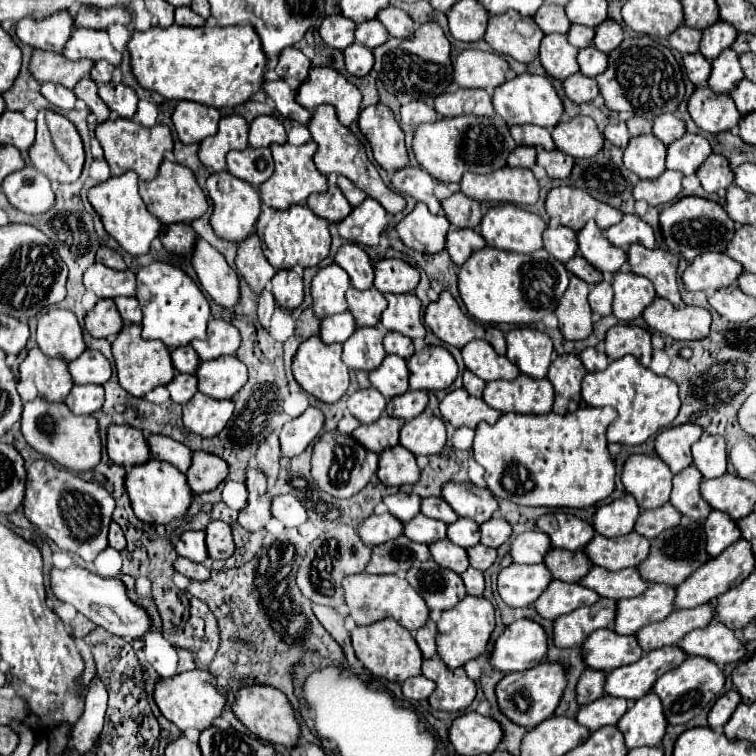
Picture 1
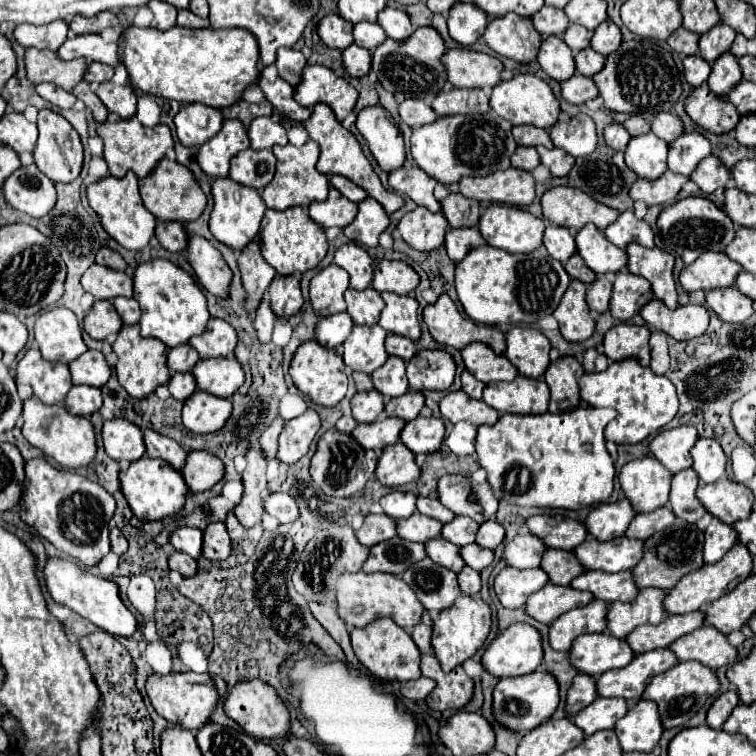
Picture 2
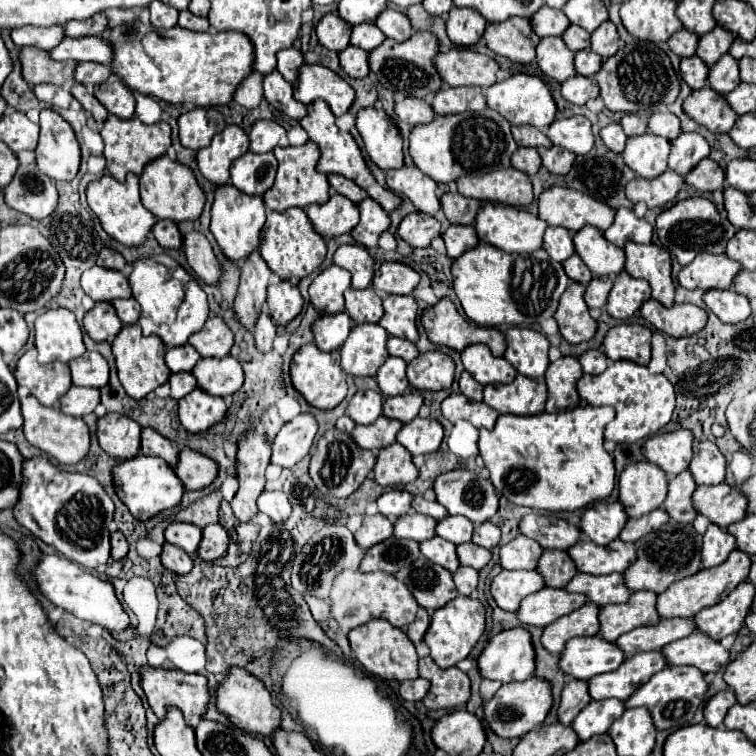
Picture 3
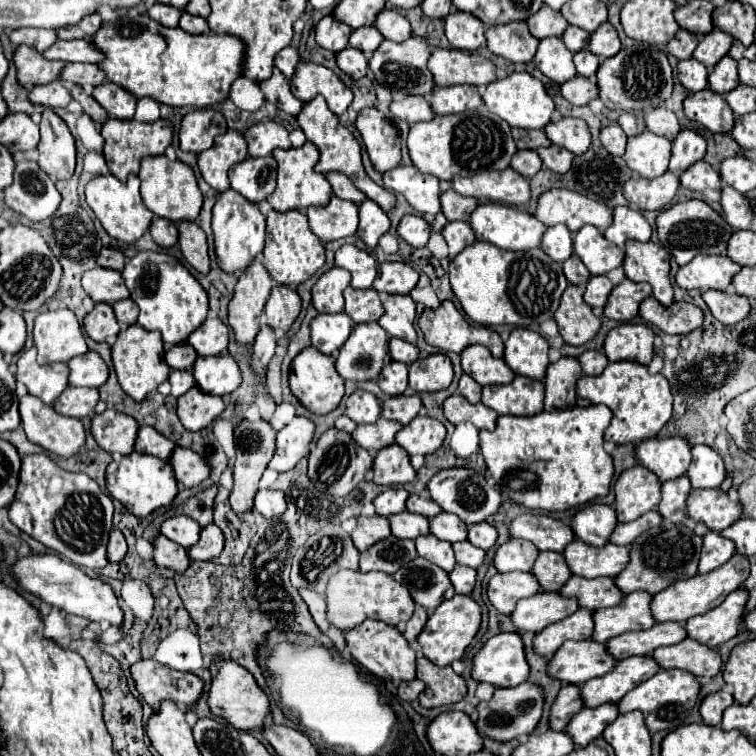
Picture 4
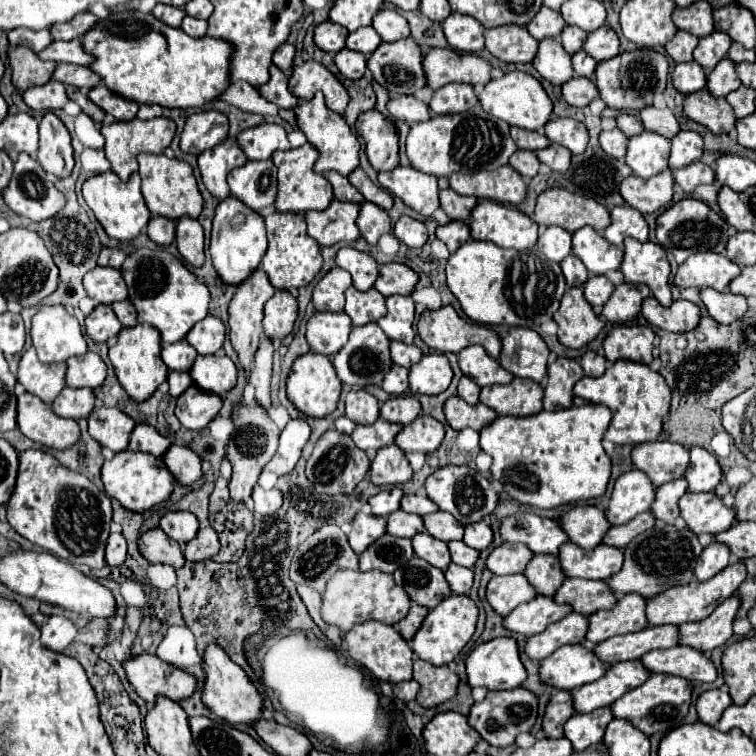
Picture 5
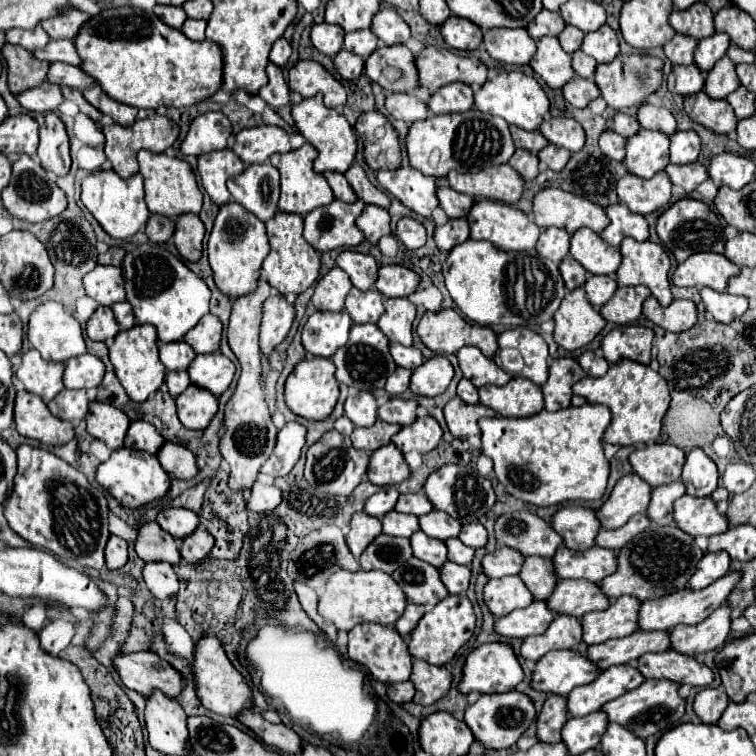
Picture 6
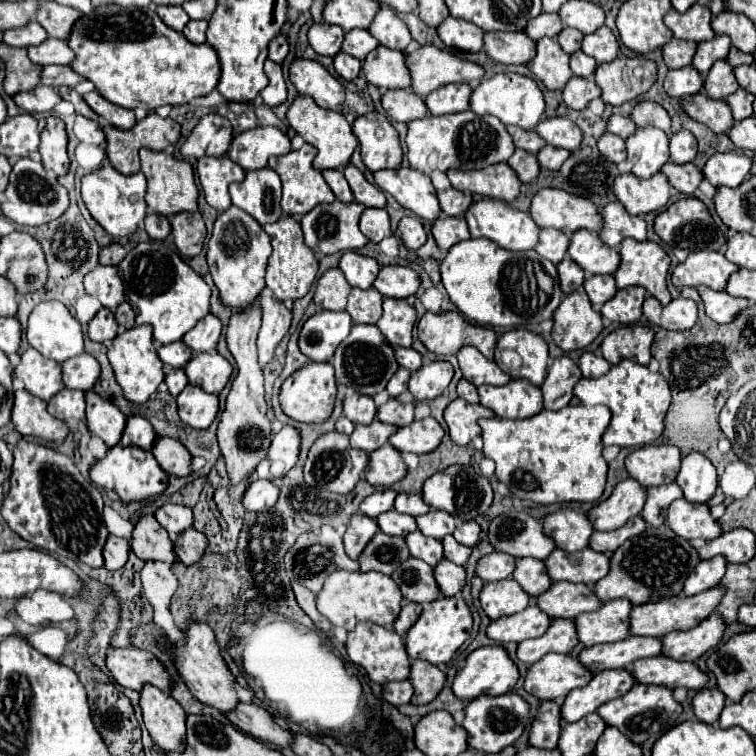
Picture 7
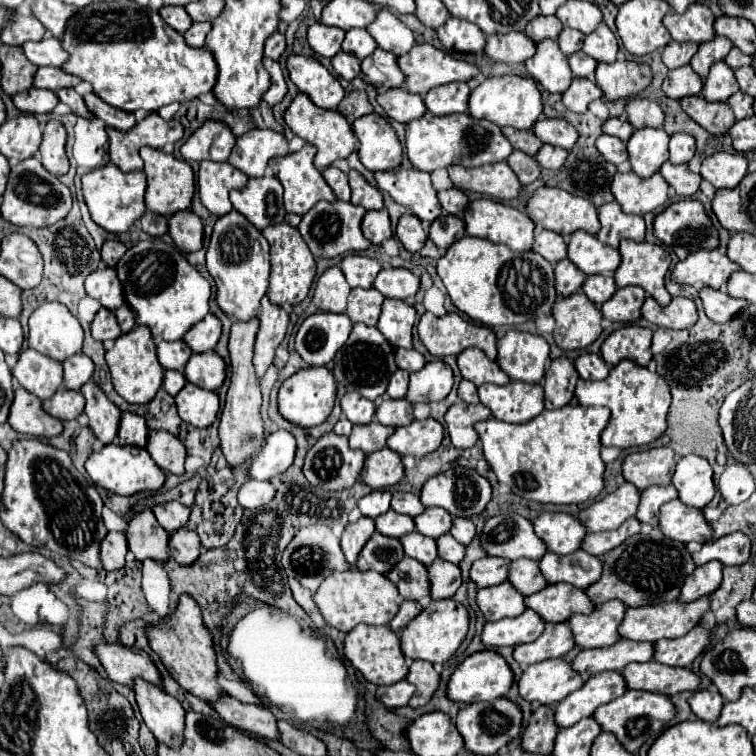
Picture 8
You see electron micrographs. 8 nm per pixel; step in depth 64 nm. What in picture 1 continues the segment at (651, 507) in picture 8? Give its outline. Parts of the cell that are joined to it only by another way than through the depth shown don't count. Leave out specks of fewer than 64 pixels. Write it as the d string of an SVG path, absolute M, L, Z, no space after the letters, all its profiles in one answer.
M688 466L674 476L670 504L682 516L688 516L692 520L704 520L712 512L712 508L702 500L702 496L698 496L700 482L702 482L702 474L694 466Z

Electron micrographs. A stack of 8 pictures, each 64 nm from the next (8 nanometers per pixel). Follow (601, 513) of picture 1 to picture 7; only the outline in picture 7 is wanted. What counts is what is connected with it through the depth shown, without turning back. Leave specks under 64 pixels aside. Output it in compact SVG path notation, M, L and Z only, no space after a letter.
M570 508L548 514L542 520L542 530L554 540L556 548L564 552L578 552L582 548L588 548L588 538L594 532L586 520L586 514L574 512Z

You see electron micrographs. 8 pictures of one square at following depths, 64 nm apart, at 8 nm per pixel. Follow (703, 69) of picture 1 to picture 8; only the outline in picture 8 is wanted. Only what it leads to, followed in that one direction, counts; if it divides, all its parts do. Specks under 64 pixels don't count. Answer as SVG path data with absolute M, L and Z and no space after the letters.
M682 66L678 70L670 70L668 72L668 76L666 76L664 84L662 84L662 90L664 90L664 94L668 98L680 100L684 96L700 94L702 80L690 66Z

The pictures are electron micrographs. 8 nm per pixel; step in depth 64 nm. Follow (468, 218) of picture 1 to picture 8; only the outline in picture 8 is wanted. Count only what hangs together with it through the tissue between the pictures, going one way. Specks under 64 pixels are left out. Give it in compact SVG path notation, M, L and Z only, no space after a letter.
M448 188L448 190L438 192L438 200L440 200L442 208L454 216L462 216L462 212L466 210L466 204L468 204L468 196L458 188Z

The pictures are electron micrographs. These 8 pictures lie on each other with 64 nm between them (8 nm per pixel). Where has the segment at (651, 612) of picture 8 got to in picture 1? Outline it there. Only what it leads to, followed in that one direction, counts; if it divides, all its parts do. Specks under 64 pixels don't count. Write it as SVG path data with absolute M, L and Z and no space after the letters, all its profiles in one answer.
M736 540L730 548L726 548L722 552L722 556L718 556L714 560L708 560L702 568L698 568L694 574L690 574L688 580L684 580L676 588L674 608L676 610L688 610L688 608L696 608L696 606L708 604L708 602L716 600L720 594L724 594L726 590L734 588L738 582L744 582L752 572L754 572L752 548L746 544L746 540Z

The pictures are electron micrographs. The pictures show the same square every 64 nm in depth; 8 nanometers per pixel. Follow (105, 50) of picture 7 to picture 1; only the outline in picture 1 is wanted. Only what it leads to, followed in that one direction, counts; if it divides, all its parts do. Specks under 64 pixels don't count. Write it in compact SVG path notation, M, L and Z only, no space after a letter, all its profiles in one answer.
M172 24L170 28L150 28L146 32L134 30L128 42L128 52L130 52L130 68L138 84L170 100L192 100L212 108L234 108L250 100L250 96L258 92L264 84L266 56L262 52L258 34L250 26L188 28Z

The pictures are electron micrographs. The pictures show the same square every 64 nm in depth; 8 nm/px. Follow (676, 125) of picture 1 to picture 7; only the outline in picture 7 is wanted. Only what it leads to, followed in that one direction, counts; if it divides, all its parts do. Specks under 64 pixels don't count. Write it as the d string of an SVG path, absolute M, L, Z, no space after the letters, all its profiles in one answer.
M638 102L634 108L632 108L632 114L630 114L632 122L638 126L638 128L646 128L646 126L654 126L654 128L660 128L664 132L670 132L670 116L668 112L656 104L656 102Z

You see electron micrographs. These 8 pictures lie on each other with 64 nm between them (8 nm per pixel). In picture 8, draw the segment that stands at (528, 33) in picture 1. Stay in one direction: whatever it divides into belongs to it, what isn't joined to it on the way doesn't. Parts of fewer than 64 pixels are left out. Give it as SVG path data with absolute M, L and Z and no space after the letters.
M510 32L506 36L488 36L486 40L486 56L494 62L526 62L530 56L534 56L536 44L526 38L524 32Z

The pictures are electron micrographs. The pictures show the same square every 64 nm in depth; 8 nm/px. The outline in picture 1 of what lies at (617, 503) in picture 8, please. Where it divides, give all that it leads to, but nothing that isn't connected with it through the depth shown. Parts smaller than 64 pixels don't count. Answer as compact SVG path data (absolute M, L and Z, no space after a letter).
M634 454L622 468L622 484L642 510L654 510L668 502L672 492L672 472L658 456Z

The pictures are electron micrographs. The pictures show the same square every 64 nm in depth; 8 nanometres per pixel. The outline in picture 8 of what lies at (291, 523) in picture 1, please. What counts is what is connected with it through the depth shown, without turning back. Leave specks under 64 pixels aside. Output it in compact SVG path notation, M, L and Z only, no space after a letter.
M246 480L238 490L238 502L242 508L260 508L266 506L274 498L274 488L270 482Z

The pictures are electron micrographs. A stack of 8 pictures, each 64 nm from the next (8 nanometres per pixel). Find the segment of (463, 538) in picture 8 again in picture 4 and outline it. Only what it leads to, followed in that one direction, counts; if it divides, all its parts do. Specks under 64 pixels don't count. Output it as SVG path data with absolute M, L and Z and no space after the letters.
M480 522L480 524L472 524L468 528L468 542L482 548L482 550L488 550L494 546L496 542L496 530L494 526L490 526L488 522Z

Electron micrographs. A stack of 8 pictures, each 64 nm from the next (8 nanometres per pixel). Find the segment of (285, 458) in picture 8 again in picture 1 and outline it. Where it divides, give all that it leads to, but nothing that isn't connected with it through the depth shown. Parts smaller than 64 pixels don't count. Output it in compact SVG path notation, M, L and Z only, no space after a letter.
M308 408L298 418L286 422L280 430L280 448L284 458L300 456L324 426L324 414L318 408Z

